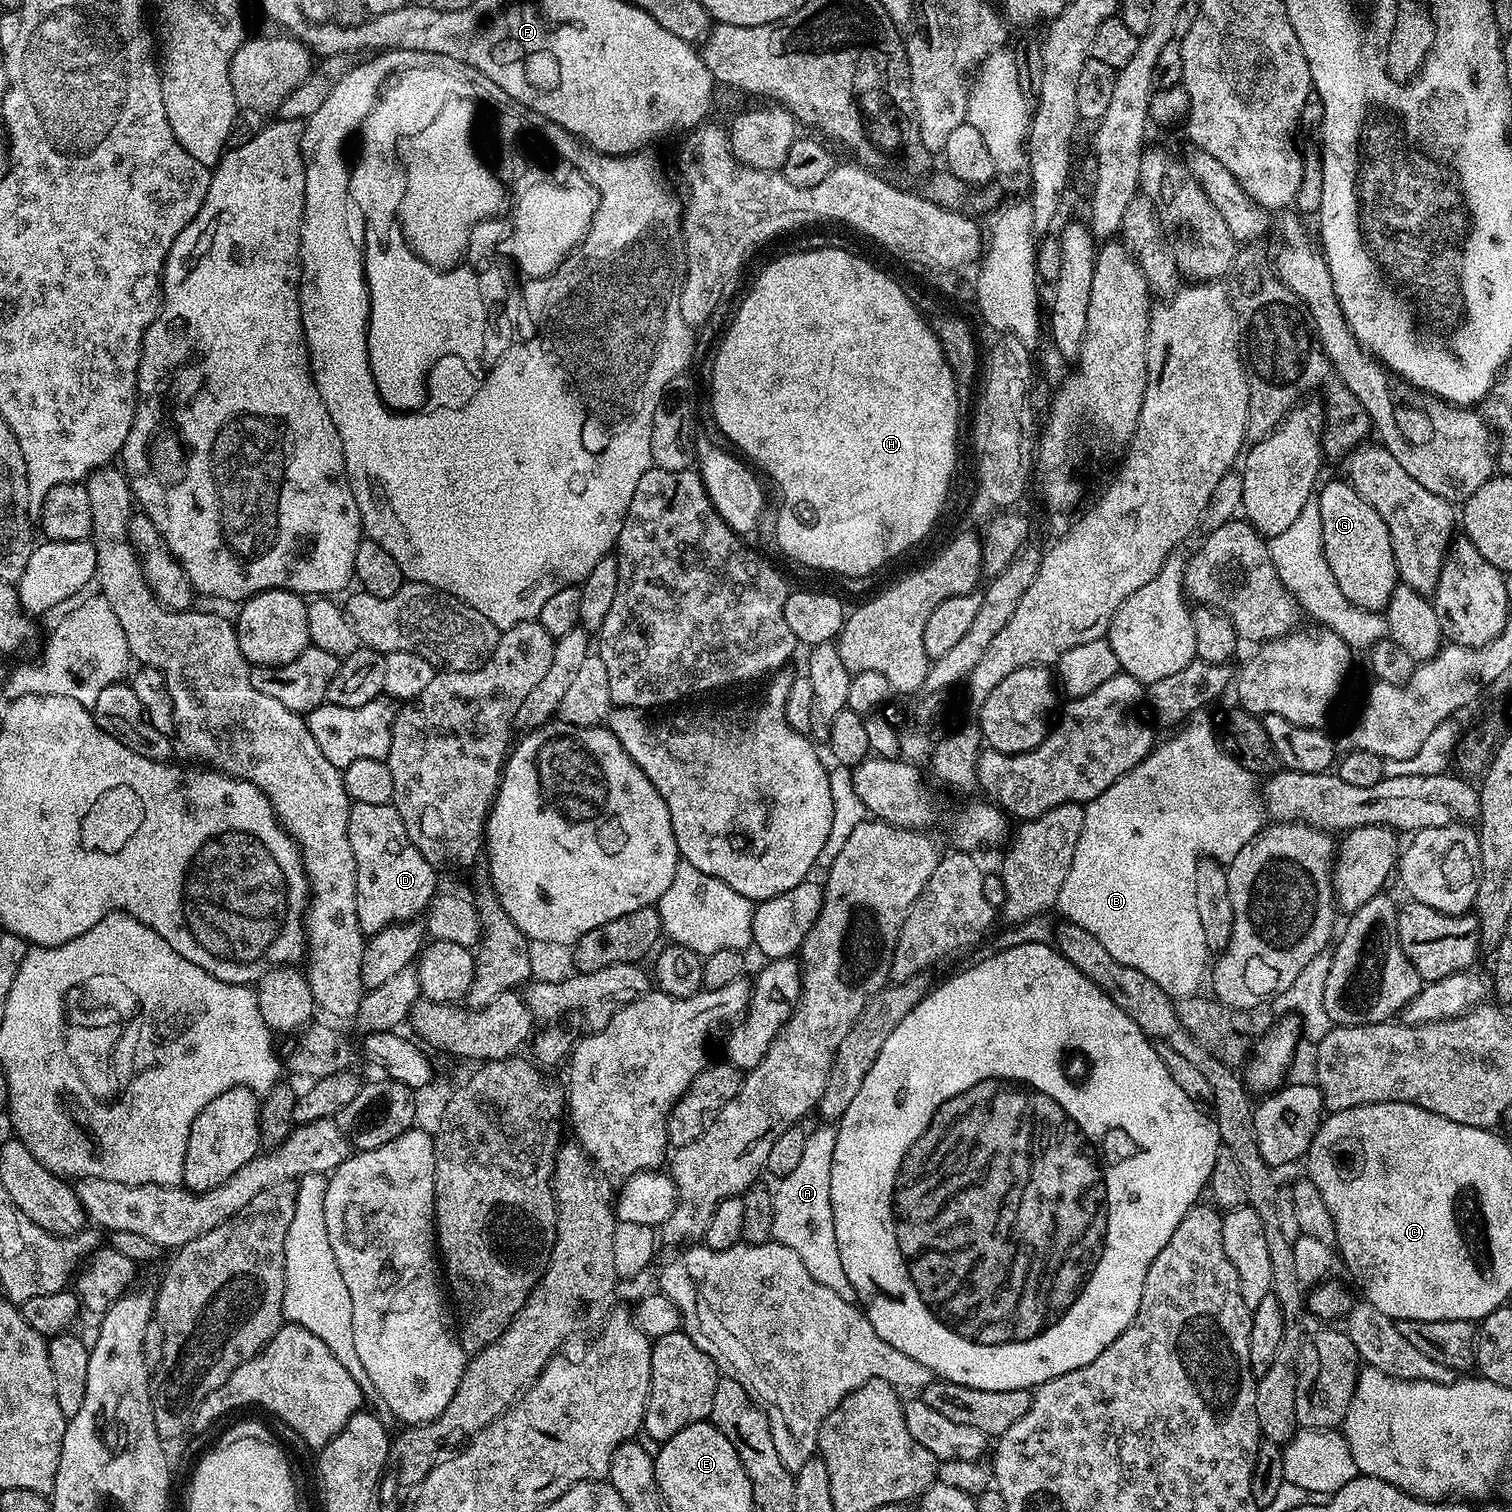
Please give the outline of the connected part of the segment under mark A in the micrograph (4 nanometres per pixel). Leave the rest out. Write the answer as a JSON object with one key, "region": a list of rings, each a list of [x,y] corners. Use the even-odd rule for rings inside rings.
{"region":[[[824,1122],[821,1128],[809,1131],[806,1135],[806,1150],[802,1154],[798,1167],[790,1170],[790,1174],[779,1177],[777,1188],[772,1192],[774,1202],[774,1226],[772,1240],[782,1246],[790,1246],[798,1258],[802,1258],[802,1266],[810,1270],[810,1278],[814,1282],[822,1282],[838,1294],[843,1300],[856,1300],[854,1286],[850,1286],[850,1278],[846,1278],[846,1269],[842,1267],[842,1258],[838,1258],[838,1238],[834,1238],[834,1214],[830,1206],[830,1166],[834,1162],[834,1146],[836,1145],[836,1128],[831,1123]]]}

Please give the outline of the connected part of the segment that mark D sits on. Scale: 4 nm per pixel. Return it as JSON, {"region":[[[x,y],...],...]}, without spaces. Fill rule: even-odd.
{"region":[[[355,802],[348,809],[348,837],[356,867],[356,905],[360,929],[366,934],[380,932],[392,924],[415,920],[437,895],[437,869],[410,842],[406,826],[391,803]]]}

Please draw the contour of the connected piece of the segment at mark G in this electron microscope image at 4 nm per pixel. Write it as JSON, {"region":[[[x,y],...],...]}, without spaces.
{"region":[[[1341,480],[1330,481],[1318,492],[1326,562],[1330,566],[1330,574],[1334,574],[1334,582],[1338,582],[1342,594],[1346,594],[1350,602],[1378,612],[1388,607],[1390,594],[1398,583],[1390,530],[1386,530],[1382,514],[1378,514],[1370,502],[1363,500],[1351,483]]]}

